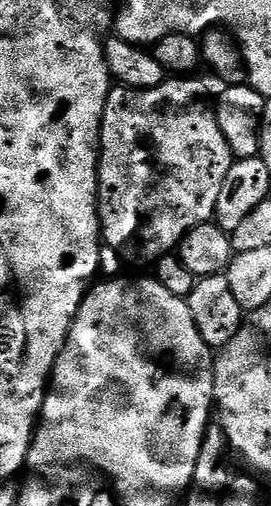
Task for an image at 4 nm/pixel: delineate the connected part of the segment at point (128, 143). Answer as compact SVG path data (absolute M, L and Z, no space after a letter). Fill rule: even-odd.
M174 76L161 82L151 90L127 90L125 88L111 89L104 116L102 117L102 140L98 152L98 225L100 238L103 243L112 248L121 256L123 263L147 262L153 264L164 257L173 254L184 240L184 236L192 228L211 221L216 208L216 199L220 197L220 187L224 184L224 176L228 176L228 168L236 161L230 150L229 142L217 123L215 107L206 99L206 90L197 82L194 76Z

